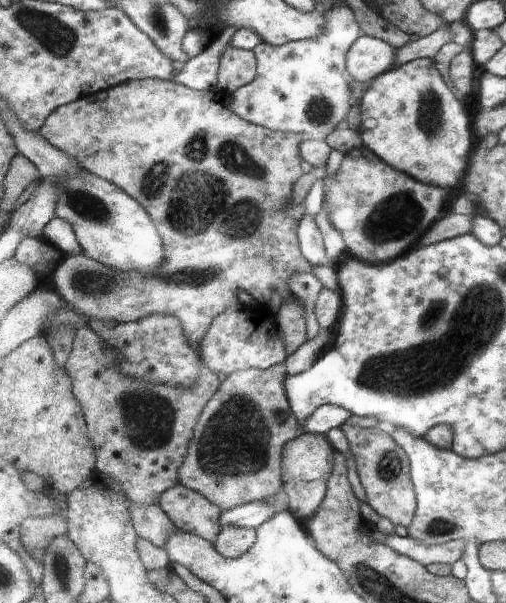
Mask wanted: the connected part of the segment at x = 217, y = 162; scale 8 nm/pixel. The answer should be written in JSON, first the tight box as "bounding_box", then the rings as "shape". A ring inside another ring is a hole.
{"bounding_box":[38,79,314,355],"shape":[[[159,79],[131,81],[127,85],[117,85],[115,89],[109,89],[109,97],[105,101],[89,103],[89,101],[79,98],[70,104],[62,105],[62,107],[51,113],[46,123],[39,129],[38,132],[41,134],[41,137],[44,137],[53,147],[59,149],[59,151],[65,152],[68,156],[74,158],[81,169],[113,182],[122,190],[127,189],[127,193],[132,198],[135,198],[135,201],[138,201],[139,205],[144,206],[146,212],[153,218],[165,246],[166,260],[163,260],[163,263],[154,274],[115,270],[87,256],[84,251],[81,251],[83,255],[81,253],[67,255],[57,265],[57,269],[53,273],[53,283],[55,283],[57,292],[69,309],[71,309],[72,313],[82,316],[87,321],[111,320],[119,323],[134,322],[151,314],[177,316],[182,321],[184,332],[187,333],[188,342],[201,355],[202,341],[206,339],[210,325],[217,320],[219,315],[222,315],[227,307],[239,304],[239,300],[233,292],[235,287],[241,287],[247,293],[251,293],[255,301],[265,305],[271,299],[274,291],[277,291],[283,300],[293,296],[293,293],[291,293],[288,287],[288,279],[292,276],[292,273],[313,273],[314,267],[307,261],[301,247],[298,245],[298,225],[301,223],[302,217],[306,215],[305,205],[303,202],[301,204],[292,203],[294,185],[304,174],[303,170],[301,170],[302,154],[300,153],[300,144],[305,137],[300,133],[276,132],[256,123],[248,122],[230,108],[230,98],[231,95],[227,91],[219,90],[216,87],[209,88],[208,90],[194,90],[186,85],[171,83],[171,81],[159,81]]]}

